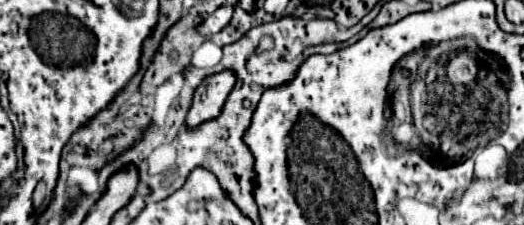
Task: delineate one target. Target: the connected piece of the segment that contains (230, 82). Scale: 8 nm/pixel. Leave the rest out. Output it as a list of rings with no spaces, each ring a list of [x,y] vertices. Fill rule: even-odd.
[[[231,69],[205,77],[195,91],[193,105],[187,115],[187,125],[195,127],[207,119],[215,119],[215,115],[219,115],[219,111],[223,109],[223,103],[231,93],[235,81],[237,77]]]

